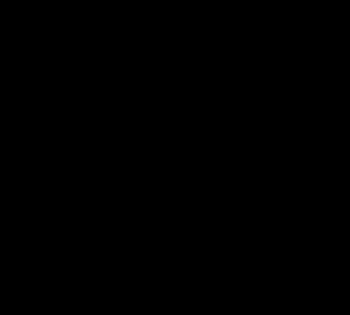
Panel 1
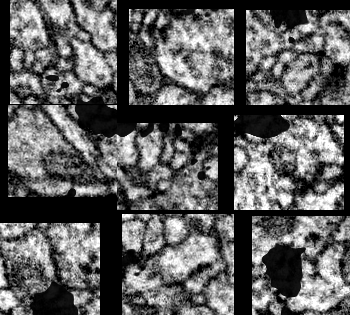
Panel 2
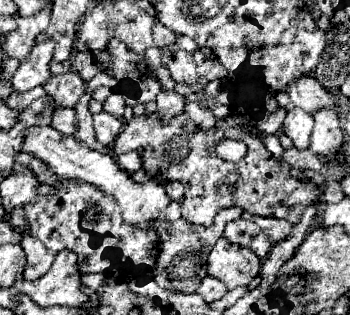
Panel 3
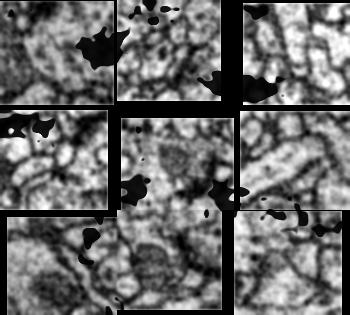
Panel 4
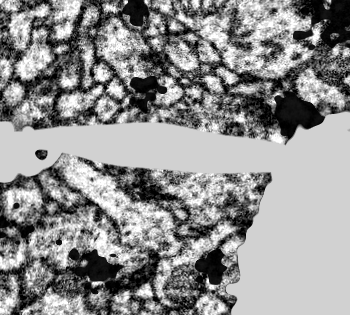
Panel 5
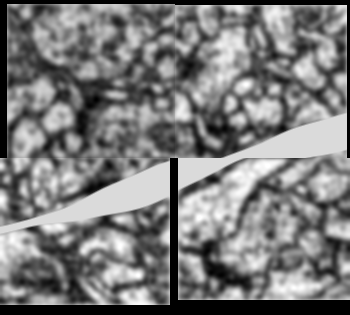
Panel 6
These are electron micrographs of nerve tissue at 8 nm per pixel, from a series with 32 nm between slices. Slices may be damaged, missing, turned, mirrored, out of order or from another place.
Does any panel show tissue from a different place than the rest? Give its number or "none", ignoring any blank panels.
none

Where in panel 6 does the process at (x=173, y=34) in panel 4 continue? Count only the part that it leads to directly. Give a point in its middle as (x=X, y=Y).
(x=189, y=29)

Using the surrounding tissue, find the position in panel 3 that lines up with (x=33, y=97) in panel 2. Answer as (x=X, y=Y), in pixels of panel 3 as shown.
(x=92, y=99)

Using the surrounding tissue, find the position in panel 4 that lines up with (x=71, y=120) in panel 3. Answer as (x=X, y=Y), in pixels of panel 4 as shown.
(x=284, y=125)

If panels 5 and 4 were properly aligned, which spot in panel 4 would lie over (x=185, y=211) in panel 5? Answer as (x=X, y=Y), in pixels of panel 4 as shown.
(x=167, y=209)

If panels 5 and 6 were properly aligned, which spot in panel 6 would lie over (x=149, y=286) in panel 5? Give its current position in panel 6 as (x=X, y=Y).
(x=210, y=283)

